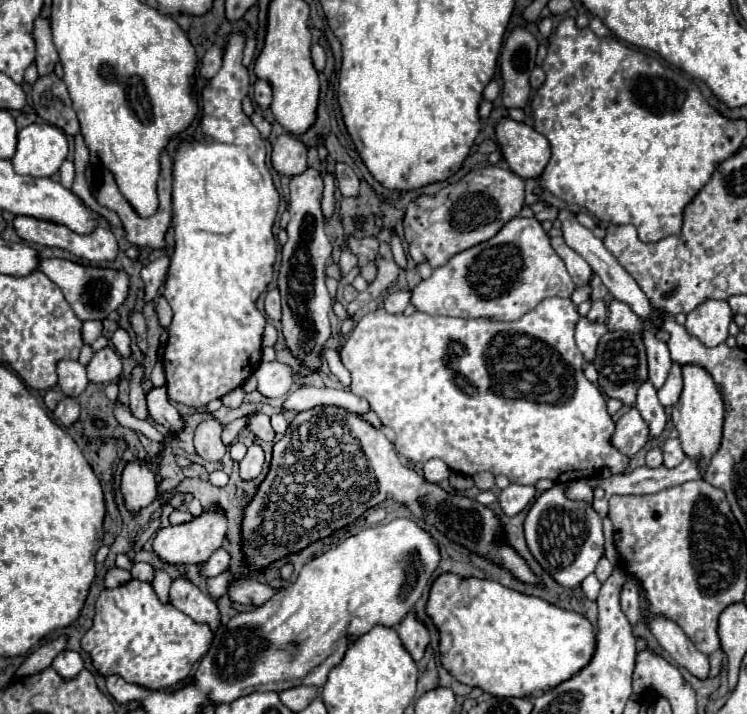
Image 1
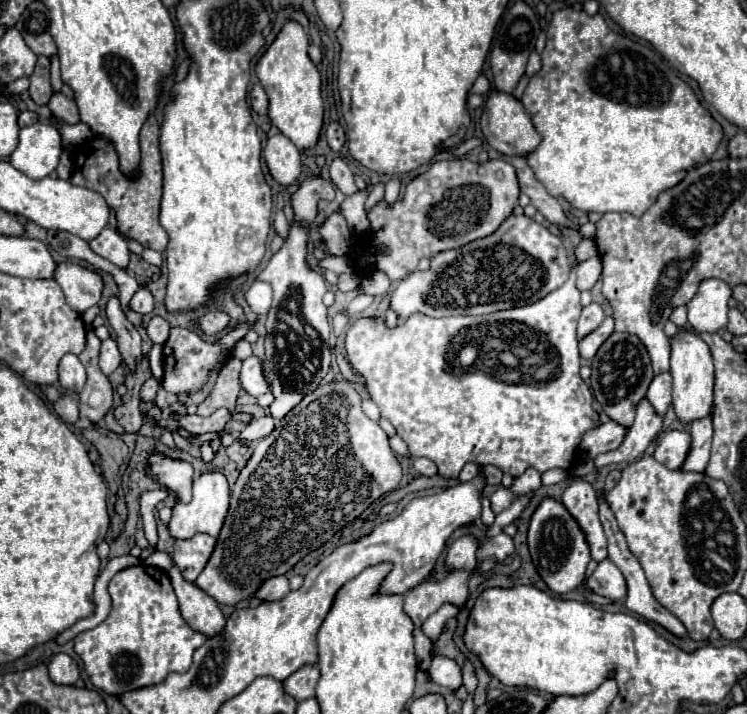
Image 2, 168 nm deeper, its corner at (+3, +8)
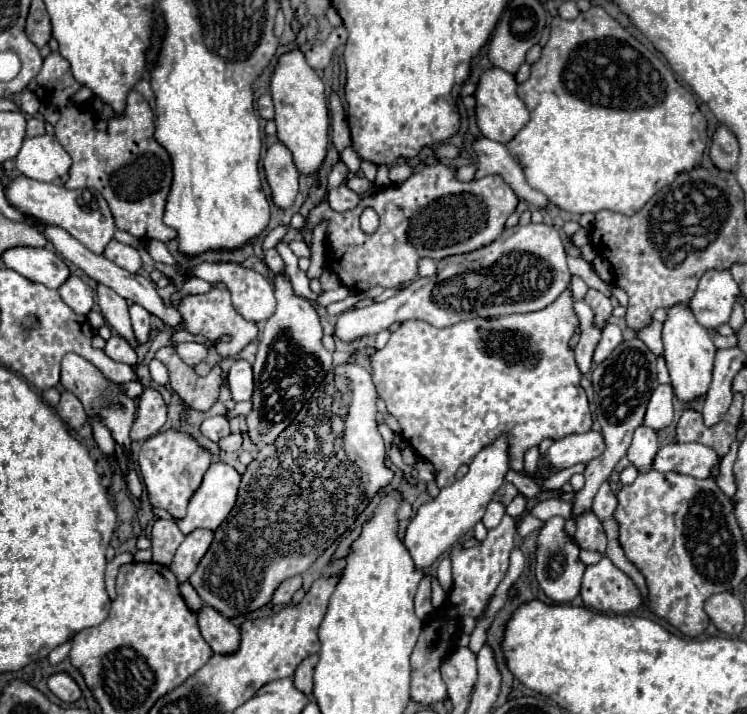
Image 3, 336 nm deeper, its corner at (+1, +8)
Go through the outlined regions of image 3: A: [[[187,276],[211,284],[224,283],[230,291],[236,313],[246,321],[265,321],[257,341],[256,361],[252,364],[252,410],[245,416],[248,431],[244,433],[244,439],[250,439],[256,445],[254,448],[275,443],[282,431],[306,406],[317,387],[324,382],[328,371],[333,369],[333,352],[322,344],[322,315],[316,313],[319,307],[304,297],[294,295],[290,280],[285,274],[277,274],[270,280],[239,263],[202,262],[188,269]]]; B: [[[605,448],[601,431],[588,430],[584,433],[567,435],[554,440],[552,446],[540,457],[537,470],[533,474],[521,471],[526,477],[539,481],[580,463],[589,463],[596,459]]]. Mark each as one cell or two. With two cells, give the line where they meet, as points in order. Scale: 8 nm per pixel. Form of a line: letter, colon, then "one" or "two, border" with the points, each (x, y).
A: two, border (272, 280), (276, 305), (265, 322)
B: one

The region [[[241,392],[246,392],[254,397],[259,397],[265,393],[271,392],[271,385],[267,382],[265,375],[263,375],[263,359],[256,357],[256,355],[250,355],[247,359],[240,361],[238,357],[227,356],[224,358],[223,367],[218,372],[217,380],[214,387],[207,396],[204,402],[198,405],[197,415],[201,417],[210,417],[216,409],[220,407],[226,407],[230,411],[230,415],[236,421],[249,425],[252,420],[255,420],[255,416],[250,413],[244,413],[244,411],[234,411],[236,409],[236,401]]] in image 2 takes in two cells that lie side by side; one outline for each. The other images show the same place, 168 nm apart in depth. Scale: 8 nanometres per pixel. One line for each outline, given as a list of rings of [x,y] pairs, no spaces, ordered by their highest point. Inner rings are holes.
[[[250,355],[242,361],[240,379],[243,392],[259,397],[265,393],[271,392],[271,385],[263,375],[263,359]]]
[[[227,356],[224,358],[223,367],[218,372],[217,380],[214,387],[204,402],[198,405],[197,415],[201,417],[210,417],[216,409],[226,407],[230,415],[236,421],[249,425],[255,416],[244,411],[234,411],[236,401],[241,392],[243,392],[240,371],[242,361],[238,357]]]

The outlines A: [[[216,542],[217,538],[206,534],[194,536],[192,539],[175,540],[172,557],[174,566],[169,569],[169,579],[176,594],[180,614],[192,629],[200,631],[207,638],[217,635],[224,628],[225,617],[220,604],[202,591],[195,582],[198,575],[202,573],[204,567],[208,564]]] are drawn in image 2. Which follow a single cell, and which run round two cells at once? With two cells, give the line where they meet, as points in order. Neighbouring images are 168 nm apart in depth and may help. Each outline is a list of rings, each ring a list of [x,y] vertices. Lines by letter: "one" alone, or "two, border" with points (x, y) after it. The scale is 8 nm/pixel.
A: two, border (174, 564), (181, 572), (183, 578), (194, 582)

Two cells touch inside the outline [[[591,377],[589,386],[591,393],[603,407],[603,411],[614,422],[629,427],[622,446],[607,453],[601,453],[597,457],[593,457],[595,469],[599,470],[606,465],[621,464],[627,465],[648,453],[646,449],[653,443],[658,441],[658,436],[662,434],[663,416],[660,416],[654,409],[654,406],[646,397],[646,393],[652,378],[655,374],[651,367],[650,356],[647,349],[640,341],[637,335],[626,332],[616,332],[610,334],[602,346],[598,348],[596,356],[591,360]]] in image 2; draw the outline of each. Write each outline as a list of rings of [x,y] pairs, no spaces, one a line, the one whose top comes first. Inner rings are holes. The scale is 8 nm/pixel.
[[[615,330],[598,348],[591,362],[591,393],[610,419],[630,428],[636,416],[637,403],[646,396],[650,382],[655,376],[644,343],[637,335]]]
[[[644,396],[637,403],[636,416],[622,446],[593,457],[595,469],[599,470],[614,463],[627,465],[642,458],[649,451],[646,447],[650,445],[650,441],[658,441],[658,436],[662,434],[662,420],[663,416],[656,412],[652,403]]]

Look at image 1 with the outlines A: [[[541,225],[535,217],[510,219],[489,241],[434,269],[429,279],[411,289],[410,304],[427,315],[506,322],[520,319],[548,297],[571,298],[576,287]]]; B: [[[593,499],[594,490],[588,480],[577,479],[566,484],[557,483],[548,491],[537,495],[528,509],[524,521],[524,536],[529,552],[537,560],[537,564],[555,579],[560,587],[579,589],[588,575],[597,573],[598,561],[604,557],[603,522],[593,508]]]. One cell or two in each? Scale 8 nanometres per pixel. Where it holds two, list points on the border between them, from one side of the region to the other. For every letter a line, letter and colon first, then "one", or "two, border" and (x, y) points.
A: one
B: two, border (566, 484), (564, 493), (569, 498), (591, 503)

